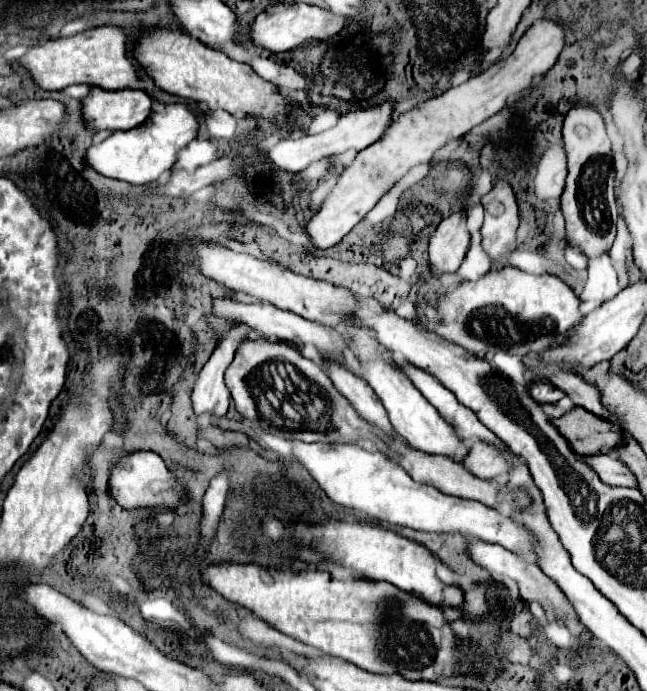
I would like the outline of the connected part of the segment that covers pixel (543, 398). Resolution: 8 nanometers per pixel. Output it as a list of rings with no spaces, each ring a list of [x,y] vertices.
[[[531,383],[529,393],[541,405],[557,403],[561,397],[565,397],[565,393],[561,389],[557,389],[557,387],[553,387],[553,383]]]

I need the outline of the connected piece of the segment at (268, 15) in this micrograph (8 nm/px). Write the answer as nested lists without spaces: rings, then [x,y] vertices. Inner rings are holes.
[[[277,3],[277,5],[269,5],[265,7],[251,23],[251,39],[257,47],[263,47],[267,51],[273,53],[281,53],[281,51],[291,51],[299,45],[305,45],[313,39],[317,41],[329,41],[331,37],[339,35],[339,31],[345,25],[345,17],[341,15],[333,15],[327,9],[315,7],[315,5],[307,5],[307,3]]]

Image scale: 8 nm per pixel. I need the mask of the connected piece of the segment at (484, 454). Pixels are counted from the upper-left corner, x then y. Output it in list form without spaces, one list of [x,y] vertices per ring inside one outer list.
[[[475,441],[469,447],[461,465],[467,471],[473,471],[473,475],[481,475],[481,479],[501,479],[509,469],[499,451],[481,441]]]

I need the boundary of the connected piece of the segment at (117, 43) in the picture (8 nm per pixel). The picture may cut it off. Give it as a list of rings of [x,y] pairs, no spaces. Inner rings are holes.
[[[95,27],[69,37],[49,39],[31,47],[19,63],[29,71],[33,81],[47,91],[59,91],[77,83],[97,85],[101,89],[125,89],[137,79],[127,49],[127,35],[119,27]]]

